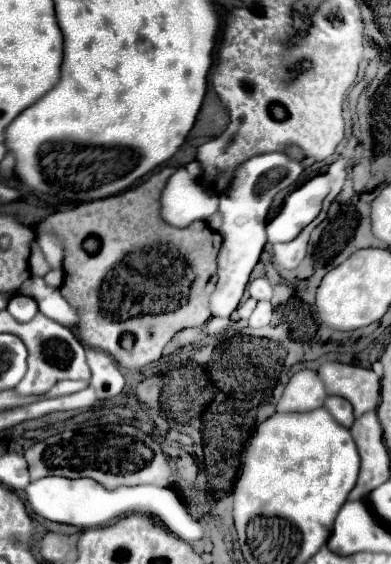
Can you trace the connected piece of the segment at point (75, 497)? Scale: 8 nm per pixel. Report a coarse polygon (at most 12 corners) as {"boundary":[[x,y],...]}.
{"boundary":[[44,477],[26,487],[48,521],[94,529],[130,513],[158,517],[192,543],[204,527],[169,479],[120,485]]}

